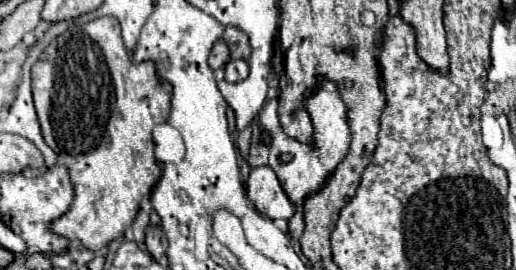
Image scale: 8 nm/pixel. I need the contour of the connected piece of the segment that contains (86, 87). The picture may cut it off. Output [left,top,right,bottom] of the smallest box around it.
[31,17,173,251]

